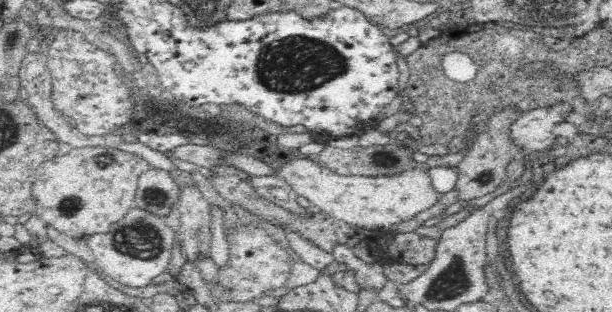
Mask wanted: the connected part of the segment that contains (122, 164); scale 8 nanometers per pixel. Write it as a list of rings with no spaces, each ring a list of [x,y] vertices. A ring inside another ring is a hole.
[[[83,147],[71,149],[67,155],[45,161],[37,169],[37,181],[33,183],[33,194],[37,199],[35,214],[49,226],[55,227],[61,233],[81,240],[82,237],[93,233],[107,233],[109,225],[117,223],[121,217],[136,206],[135,195],[139,176],[151,167],[140,156],[124,150],[109,147]]]

